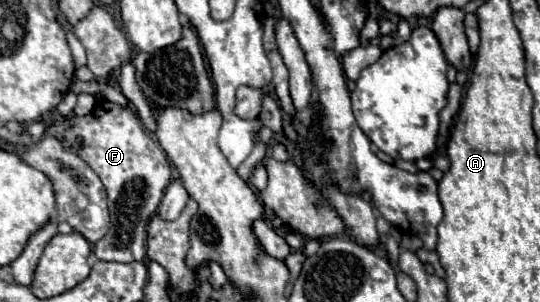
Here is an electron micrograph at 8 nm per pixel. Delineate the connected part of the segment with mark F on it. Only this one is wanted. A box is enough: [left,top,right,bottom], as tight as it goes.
[46,101,170,263]

